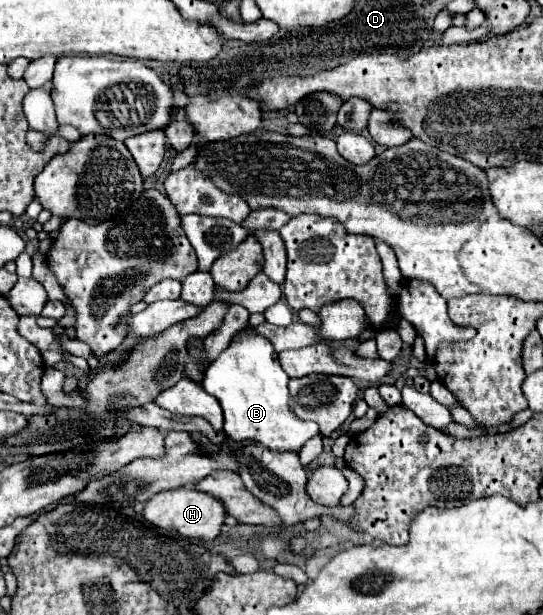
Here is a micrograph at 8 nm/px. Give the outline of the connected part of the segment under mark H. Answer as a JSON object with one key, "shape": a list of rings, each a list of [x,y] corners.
{"shape":[[[190,486],[186,488],[176,488],[176,490],[166,490],[150,498],[142,510],[144,518],[152,522],[158,528],[164,530],[176,530],[182,536],[188,538],[200,538],[200,540],[214,540],[220,534],[220,528],[226,518],[226,508],[220,500],[214,496],[208,496],[206,492],[194,490]]]}

